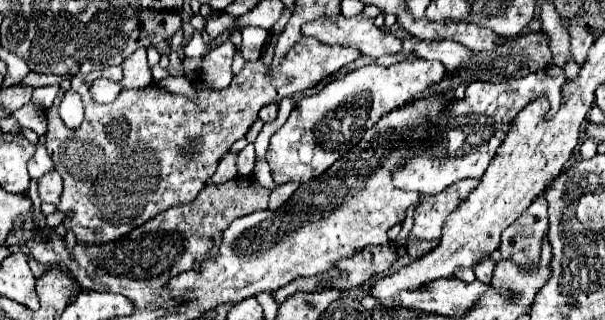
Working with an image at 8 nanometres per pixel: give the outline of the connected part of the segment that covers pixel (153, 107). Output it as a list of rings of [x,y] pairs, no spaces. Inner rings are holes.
[[[302,37],[300,43],[296,43],[296,47],[292,49],[292,55],[288,55],[288,59],[274,71],[274,75],[268,75],[266,65],[264,65],[262,61],[256,61],[256,63],[246,63],[244,69],[242,69],[242,71],[232,79],[232,83],[230,83],[226,89],[222,89],[222,91],[210,91],[206,85],[202,85],[200,81],[196,81],[194,85],[196,85],[196,91],[198,91],[198,103],[190,101],[190,99],[184,97],[184,95],[166,93],[166,91],[162,91],[160,87],[146,87],[146,89],[122,89],[114,103],[110,103],[110,105],[96,105],[96,103],[92,103],[92,99],[90,99],[88,85],[90,85],[94,79],[98,79],[98,77],[108,77],[108,79],[112,79],[112,81],[122,81],[122,65],[98,69],[98,71],[92,71],[92,73],[88,73],[88,75],[74,75],[74,77],[72,77],[72,89],[78,91],[80,97],[82,97],[84,111],[86,111],[84,123],[82,123],[76,131],[72,131],[72,129],[68,129],[68,127],[64,125],[64,121],[62,121],[60,115],[56,113],[56,107],[50,107],[50,109],[46,111],[48,131],[46,131],[46,139],[44,139],[44,141],[46,141],[46,147],[48,147],[48,155],[52,157],[54,165],[56,165],[56,171],[62,175],[62,181],[64,181],[64,191],[62,191],[60,203],[56,205],[56,209],[58,209],[60,213],[66,215],[64,227],[76,235],[76,241],[78,241],[80,245],[104,245],[104,243],[110,243],[110,241],[116,241],[116,239],[124,237],[124,235],[130,233],[132,229],[144,225],[146,221],[154,219],[158,213],[170,209],[170,207],[174,207],[174,205],[188,205],[188,203],[192,203],[192,201],[198,197],[198,193],[204,189],[204,185],[208,183],[208,179],[214,175],[214,171],[216,171],[218,161],[222,159],[222,155],[228,153],[228,149],[230,149],[230,145],[232,145],[234,141],[238,141],[240,137],[246,135],[246,131],[250,129],[250,125],[256,121],[258,111],[260,111],[266,103],[278,103],[278,101],[284,99],[284,97],[292,97],[292,95],[296,95],[296,93],[300,93],[300,91],[304,91],[304,89],[314,87],[320,79],[324,79],[324,77],[336,73],[340,67],[348,65],[350,61],[354,61],[354,59],[358,59],[358,57],[360,57],[360,53],[358,53],[356,49],[352,49],[352,47],[328,45],[328,43],[320,43],[318,39],[312,39],[312,37]]]

